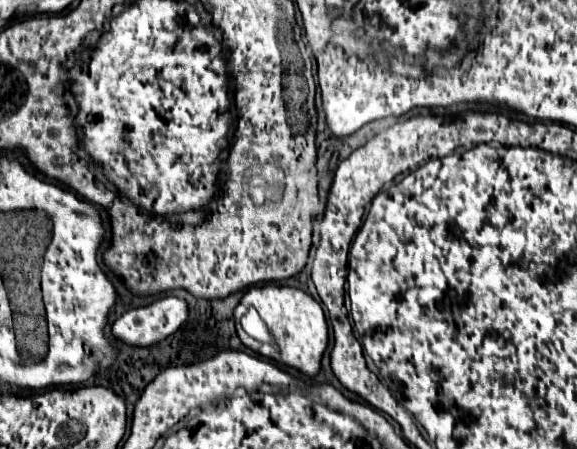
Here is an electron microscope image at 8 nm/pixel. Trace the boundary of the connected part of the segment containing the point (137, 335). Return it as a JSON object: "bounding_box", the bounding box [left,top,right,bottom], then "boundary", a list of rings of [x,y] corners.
{"bounding_box":[113,297,189,347],"boundary":[[[161,297],[147,307],[131,309],[113,323],[113,335],[129,345],[147,347],[175,333],[189,317],[189,305],[179,297]]]}

